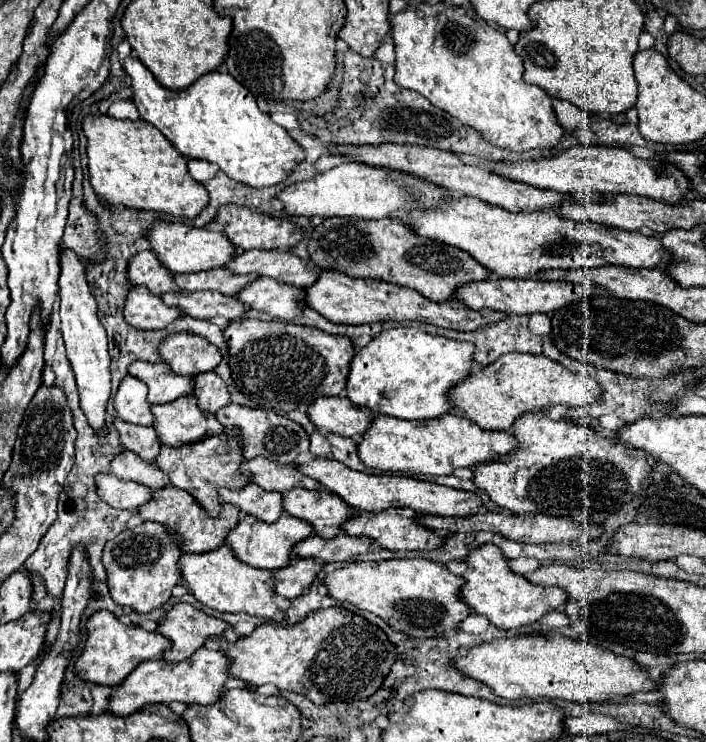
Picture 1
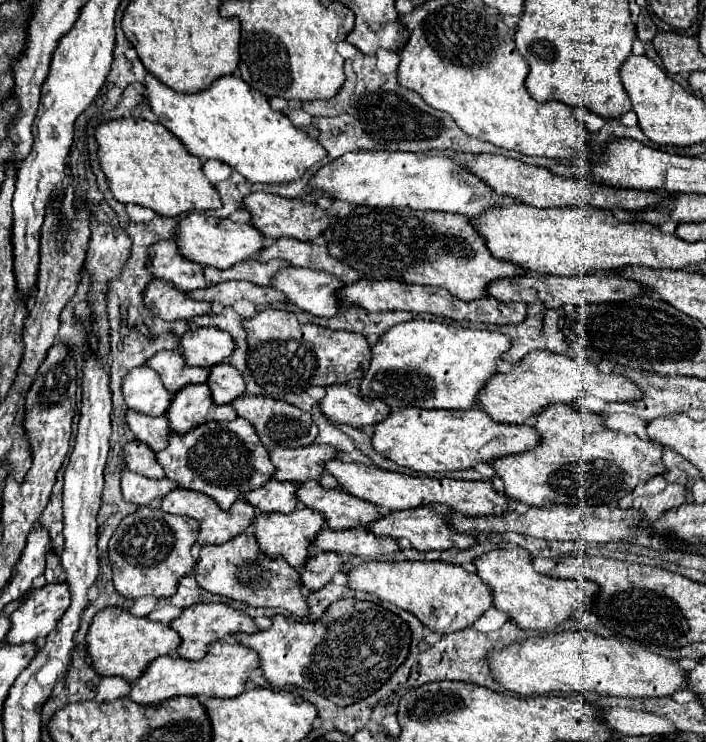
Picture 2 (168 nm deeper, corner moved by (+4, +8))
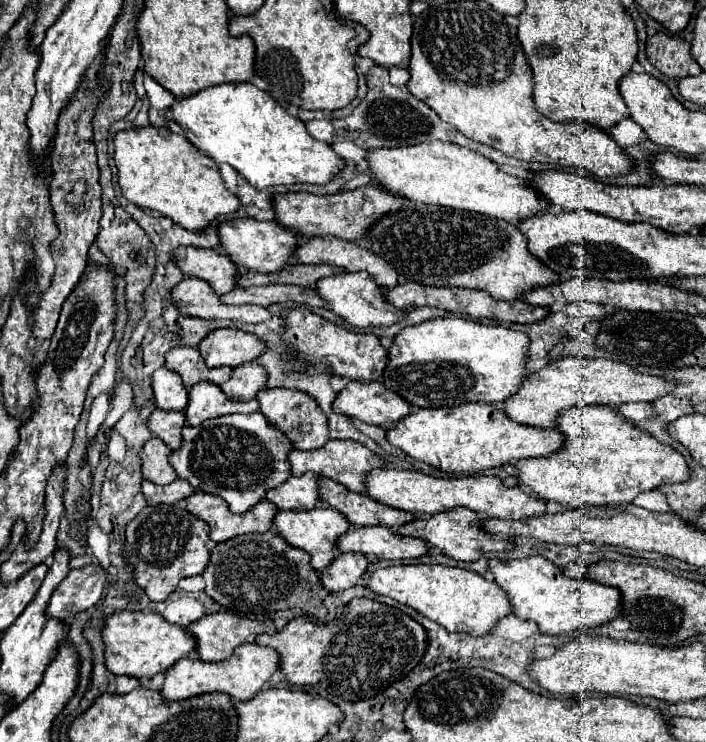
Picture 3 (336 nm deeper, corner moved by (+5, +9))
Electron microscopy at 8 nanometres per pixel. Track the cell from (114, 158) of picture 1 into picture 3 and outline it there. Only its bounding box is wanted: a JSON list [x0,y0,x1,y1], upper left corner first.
[114,126,240,232]

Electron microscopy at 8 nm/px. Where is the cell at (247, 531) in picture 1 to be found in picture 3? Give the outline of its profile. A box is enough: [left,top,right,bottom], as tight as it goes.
[274,508,350,572]

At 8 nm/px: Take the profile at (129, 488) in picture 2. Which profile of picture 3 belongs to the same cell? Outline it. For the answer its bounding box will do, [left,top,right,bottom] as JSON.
[142,480,194,504]

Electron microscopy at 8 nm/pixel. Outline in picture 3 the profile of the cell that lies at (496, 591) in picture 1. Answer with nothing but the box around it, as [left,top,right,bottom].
[490,556,620,634]

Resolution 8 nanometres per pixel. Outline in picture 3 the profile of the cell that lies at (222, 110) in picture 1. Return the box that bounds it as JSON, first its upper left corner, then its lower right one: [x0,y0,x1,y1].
[170,82,346,190]

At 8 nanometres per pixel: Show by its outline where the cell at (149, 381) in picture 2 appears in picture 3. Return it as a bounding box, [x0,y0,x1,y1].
[152,368,188,410]

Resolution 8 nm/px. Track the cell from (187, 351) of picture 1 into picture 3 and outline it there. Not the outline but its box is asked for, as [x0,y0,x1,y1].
[198,330,266,366]

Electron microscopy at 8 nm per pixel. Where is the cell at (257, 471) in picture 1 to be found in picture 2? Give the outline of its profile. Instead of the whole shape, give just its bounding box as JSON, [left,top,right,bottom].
[269,445,335,483]

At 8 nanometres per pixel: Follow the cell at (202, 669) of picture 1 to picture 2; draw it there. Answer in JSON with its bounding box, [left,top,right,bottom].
[129,641,259,705]

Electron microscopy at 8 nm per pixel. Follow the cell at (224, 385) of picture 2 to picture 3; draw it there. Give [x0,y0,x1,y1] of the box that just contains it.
[222,362,266,400]

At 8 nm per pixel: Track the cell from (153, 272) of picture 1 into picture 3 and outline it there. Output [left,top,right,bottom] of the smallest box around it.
[174,246,244,294]

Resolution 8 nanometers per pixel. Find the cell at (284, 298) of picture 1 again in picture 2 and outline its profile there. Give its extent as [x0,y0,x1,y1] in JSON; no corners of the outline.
[269,267,343,317]

